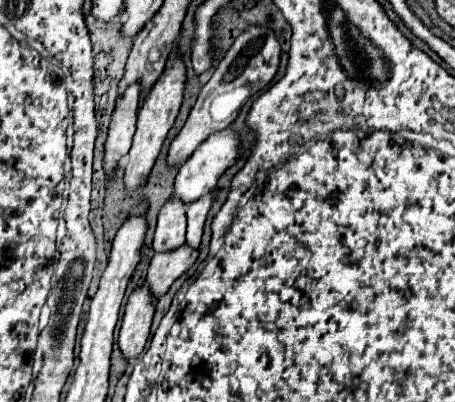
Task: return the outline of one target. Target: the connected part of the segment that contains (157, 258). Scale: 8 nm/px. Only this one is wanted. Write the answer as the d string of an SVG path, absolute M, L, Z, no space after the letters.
M185 244L171 252L155 254L151 258L147 272L147 284L151 286L151 292L157 298L163 296L169 290L169 286L197 262L197 258L199 258L199 250L187 248Z

